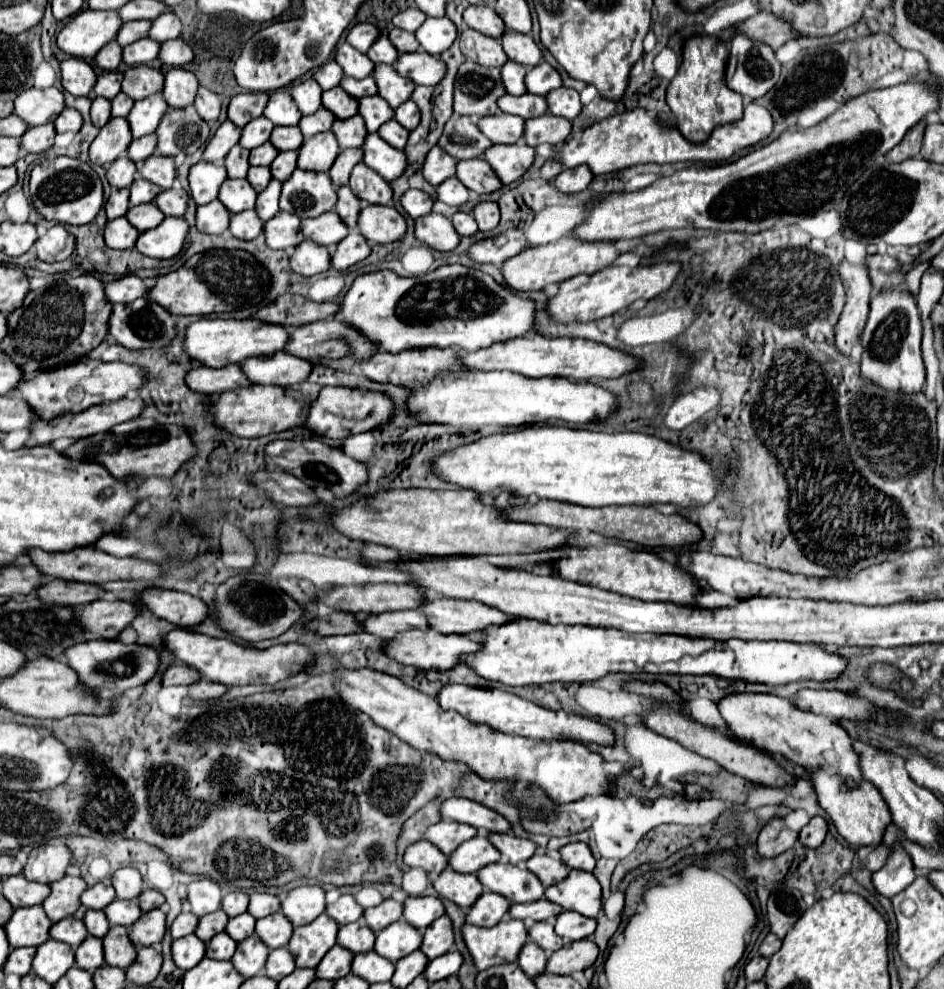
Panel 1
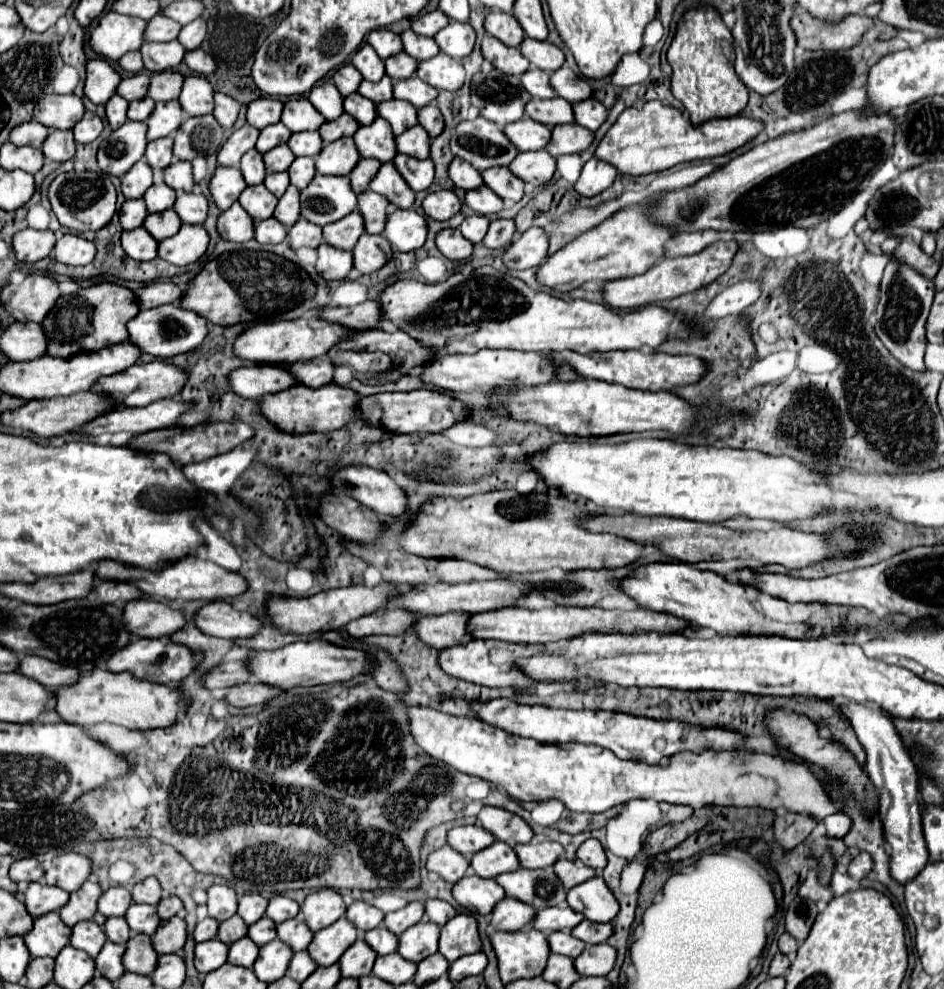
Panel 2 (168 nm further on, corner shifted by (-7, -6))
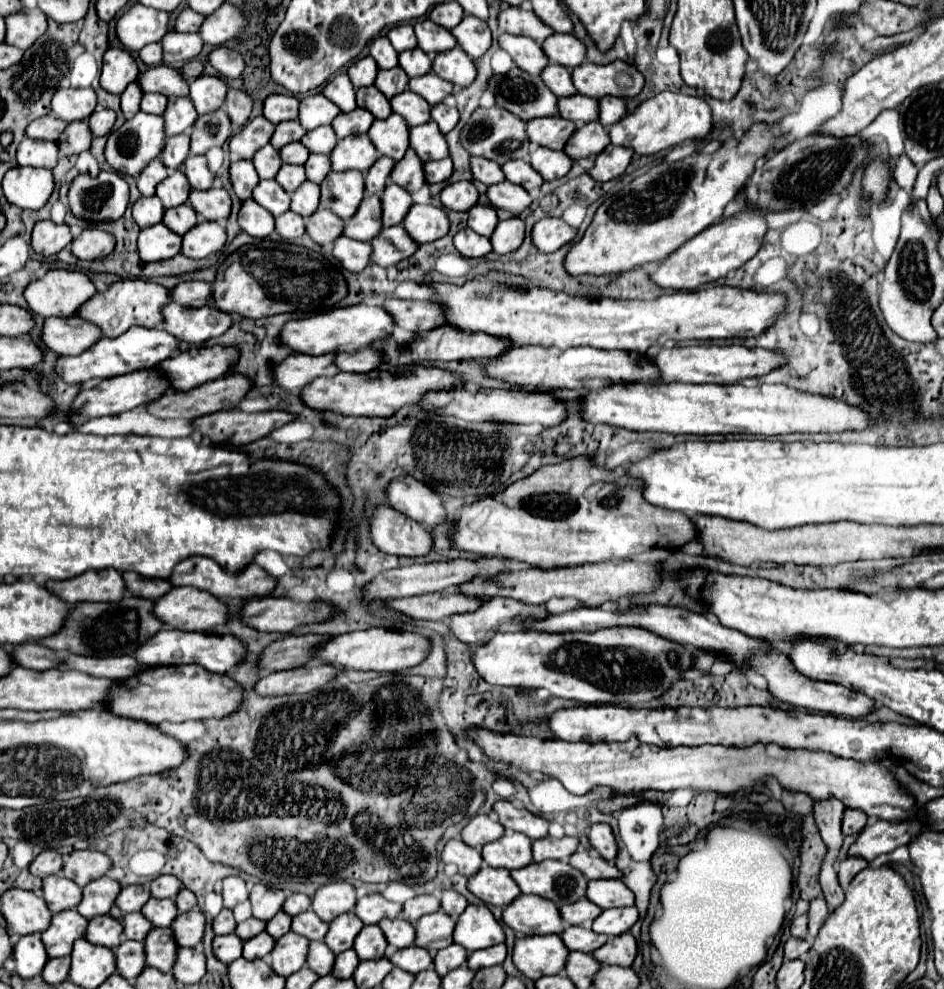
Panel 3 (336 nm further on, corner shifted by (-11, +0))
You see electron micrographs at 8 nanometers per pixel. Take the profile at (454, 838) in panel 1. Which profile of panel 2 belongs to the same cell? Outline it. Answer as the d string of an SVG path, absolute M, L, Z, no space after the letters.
M467 825L467 827L453 827L449 833L447 833L447 843L459 851L461 855L465 855L467 859L489 847L495 839L491 837L491 833L487 833L481 825Z

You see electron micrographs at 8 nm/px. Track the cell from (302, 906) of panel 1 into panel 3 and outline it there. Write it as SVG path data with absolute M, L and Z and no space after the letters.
M337 881L337 883L319 887L313 897L311 907L323 921L331 923L337 915L351 911L355 907L355 903L357 903L355 887L347 881Z

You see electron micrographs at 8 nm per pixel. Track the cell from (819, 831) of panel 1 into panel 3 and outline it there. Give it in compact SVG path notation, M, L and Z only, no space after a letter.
M845 809L843 815L843 833L845 835L857 835L867 825L867 815L859 809Z

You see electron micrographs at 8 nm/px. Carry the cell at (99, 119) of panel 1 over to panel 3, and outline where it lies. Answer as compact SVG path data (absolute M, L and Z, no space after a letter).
M133 81L121 95L121 109L123 109L123 115L125 119L131 119L135 117L135 113L139 111L139 103L143 99L143 89L139 87L137 81Z

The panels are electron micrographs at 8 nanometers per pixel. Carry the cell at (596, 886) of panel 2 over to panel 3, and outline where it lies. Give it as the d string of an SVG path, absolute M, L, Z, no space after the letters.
M603 879L603 881L589 881L587 899L599 905L601 909L611 907L625 907L635 903L633 891L621 879Z

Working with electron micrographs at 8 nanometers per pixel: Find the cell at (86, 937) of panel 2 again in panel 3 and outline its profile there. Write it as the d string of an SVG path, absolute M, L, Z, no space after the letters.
M101 915L101 917L95 917L89 921L85 939L95 945L113 949L121 943L121 935L123 935L123 923L109 915Z

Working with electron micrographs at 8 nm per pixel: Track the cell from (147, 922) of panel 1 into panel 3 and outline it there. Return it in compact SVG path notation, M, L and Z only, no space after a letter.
M199 909L181 913L175 919L175 925L171 925L171 929L175 933L175 941L179 947L195 947L205 933L205 915Z

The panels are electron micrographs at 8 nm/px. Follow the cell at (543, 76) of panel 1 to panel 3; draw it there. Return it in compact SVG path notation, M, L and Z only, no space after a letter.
M585 61L571 71L573 83L579 93L601 99L605 95L633 99L645 85L645 77L627 61L613 61L607 65L597 65Z

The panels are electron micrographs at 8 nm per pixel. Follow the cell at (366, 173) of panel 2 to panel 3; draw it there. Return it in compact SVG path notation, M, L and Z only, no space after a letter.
M381 157L379 163L375 163L375 167L371 167L371 171L367 171L365 175L365 191L367 195L381 195L385 185L389 183L389 175L395 167L395 161L391 157Z

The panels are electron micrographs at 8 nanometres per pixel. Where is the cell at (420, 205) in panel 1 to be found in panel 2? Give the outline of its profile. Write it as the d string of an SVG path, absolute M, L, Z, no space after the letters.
M451 189L429 193L423 201L425 215L435 221L445 221L455 213L459 213L459 209L461 209L461 199Z

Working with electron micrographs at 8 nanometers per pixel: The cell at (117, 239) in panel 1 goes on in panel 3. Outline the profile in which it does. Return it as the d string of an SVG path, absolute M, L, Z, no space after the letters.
M163 223L139 233L139 255L143 261L161 261L181 253L181 237Z

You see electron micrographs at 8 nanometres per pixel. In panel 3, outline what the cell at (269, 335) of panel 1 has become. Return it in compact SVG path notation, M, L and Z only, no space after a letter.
M337 307L327 313L311 315L299 321L289 321L281 331L281 341L293 347L295 353L305 355L327 355L327 353L341 353L341 351L357 351L369 347L377 341L385 341L393 333L395 321L383 307Z

